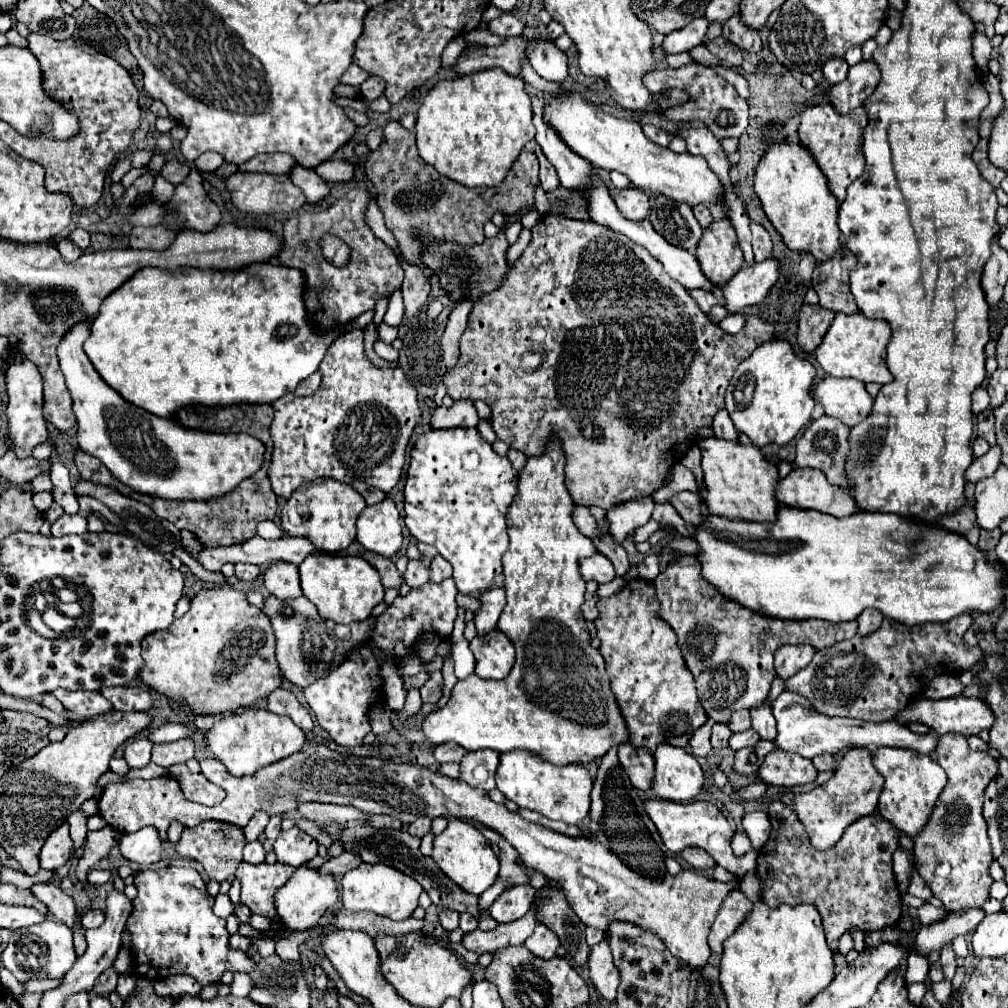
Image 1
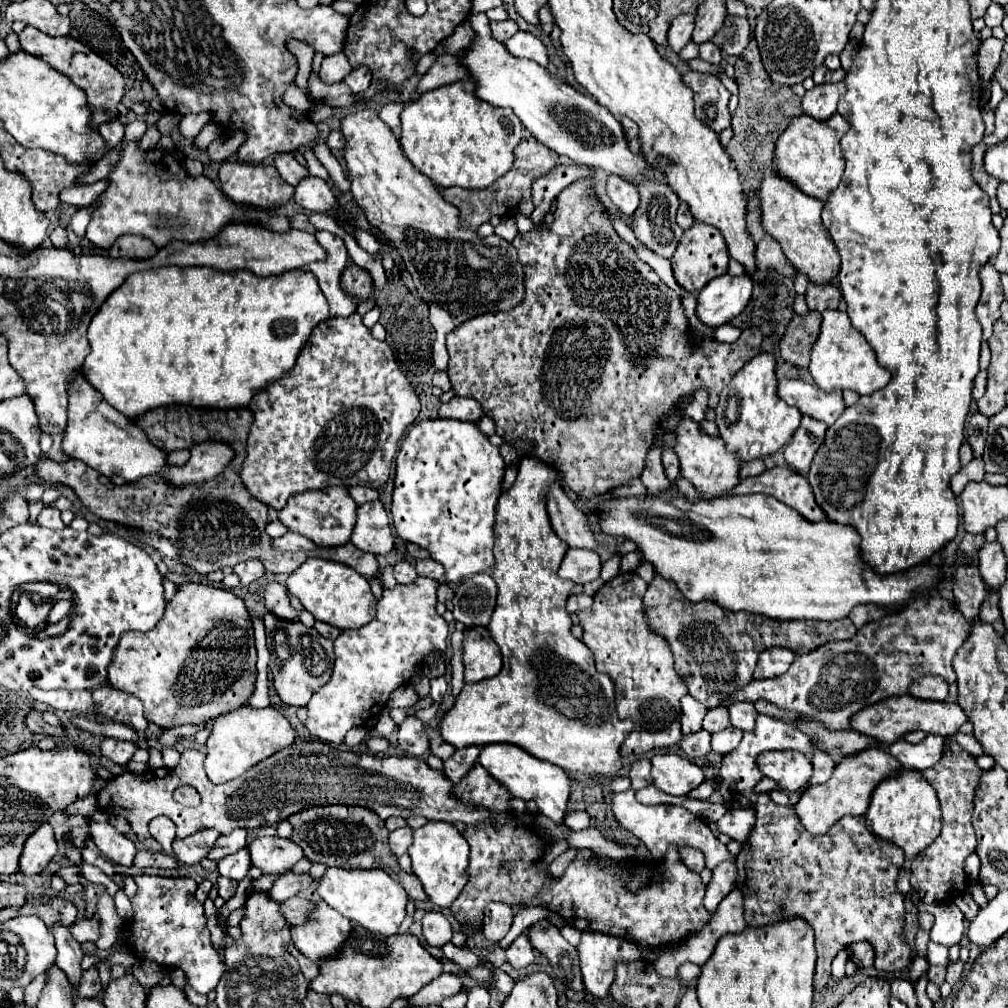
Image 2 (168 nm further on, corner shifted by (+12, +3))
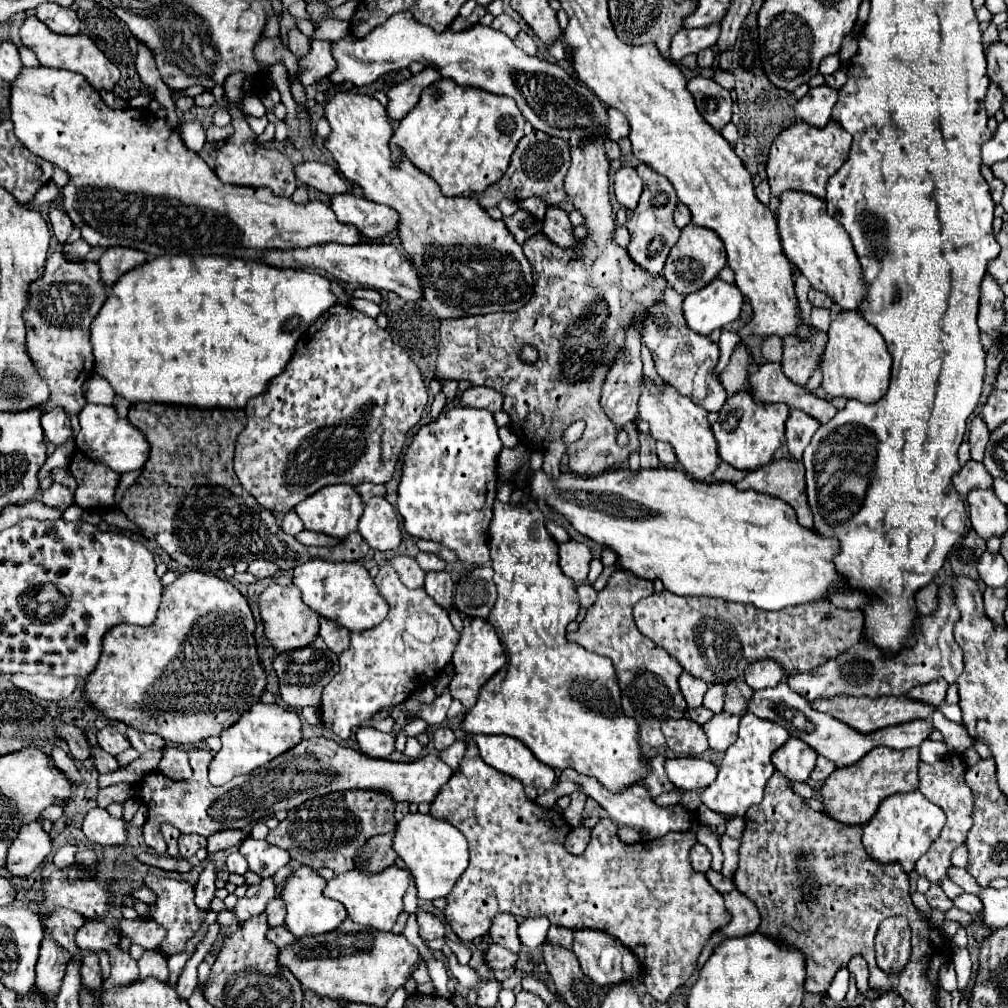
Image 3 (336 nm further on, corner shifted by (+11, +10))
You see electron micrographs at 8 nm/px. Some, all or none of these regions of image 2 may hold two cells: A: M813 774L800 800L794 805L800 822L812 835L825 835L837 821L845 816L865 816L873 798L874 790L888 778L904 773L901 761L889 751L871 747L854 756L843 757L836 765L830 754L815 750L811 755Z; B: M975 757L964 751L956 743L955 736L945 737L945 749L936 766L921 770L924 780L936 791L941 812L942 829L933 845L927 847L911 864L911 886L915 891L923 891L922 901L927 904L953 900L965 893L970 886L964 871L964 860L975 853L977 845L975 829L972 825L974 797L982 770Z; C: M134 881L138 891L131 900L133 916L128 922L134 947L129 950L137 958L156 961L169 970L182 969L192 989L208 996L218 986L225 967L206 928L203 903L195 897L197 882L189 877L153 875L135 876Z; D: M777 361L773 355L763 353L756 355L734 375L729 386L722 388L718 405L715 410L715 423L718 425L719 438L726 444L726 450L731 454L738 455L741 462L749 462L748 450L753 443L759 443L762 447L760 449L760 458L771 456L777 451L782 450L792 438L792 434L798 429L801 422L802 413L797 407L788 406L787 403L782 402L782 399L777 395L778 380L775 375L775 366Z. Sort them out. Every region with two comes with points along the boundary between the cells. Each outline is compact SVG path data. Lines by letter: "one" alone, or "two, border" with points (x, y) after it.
A: two, border (836, 765), (827, 780), (809, 786)
B: one
C: one
D: one

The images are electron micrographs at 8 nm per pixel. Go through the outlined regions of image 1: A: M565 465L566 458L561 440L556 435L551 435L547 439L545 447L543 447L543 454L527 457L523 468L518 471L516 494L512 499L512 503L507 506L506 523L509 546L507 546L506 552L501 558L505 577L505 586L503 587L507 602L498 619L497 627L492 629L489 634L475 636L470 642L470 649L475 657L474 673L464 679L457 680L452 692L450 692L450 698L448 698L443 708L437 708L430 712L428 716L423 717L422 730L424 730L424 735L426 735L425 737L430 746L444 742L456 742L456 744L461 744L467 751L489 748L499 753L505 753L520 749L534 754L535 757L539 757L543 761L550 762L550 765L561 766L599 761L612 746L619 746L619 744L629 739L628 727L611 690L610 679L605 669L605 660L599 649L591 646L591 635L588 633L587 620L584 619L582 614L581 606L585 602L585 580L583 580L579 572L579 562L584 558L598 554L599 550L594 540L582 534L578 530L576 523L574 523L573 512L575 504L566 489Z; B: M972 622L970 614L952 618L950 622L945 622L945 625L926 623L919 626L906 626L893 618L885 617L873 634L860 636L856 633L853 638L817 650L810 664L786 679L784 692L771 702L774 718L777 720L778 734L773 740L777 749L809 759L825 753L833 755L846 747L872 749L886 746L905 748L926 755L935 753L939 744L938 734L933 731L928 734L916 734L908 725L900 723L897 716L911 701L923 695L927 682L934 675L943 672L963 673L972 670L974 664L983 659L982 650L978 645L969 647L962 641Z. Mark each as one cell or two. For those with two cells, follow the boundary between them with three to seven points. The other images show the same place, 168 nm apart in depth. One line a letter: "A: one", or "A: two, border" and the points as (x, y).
A: two, border (495, 628), (499, 629), (513, 644), (513, 663), (502, 679), (480, 677), (474, 673)
B: two, border (785, 689), (797, 690), (816, 709), (828, 715), (853, 717), (866, 721), (896, 719)

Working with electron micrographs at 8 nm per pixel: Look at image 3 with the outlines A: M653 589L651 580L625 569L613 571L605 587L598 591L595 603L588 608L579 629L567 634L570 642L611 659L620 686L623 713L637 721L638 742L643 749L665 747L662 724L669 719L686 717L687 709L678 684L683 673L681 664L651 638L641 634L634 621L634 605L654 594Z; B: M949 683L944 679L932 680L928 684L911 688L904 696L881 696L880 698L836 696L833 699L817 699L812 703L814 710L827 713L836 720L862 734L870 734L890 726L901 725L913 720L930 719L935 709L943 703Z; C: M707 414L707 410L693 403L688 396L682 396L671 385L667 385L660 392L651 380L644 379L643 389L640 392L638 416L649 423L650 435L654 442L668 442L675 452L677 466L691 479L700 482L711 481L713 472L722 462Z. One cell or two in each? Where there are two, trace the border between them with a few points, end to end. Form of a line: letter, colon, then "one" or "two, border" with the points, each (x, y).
A: one
B: two, border (905, 695), (930, 703), (936, 708)
C: one

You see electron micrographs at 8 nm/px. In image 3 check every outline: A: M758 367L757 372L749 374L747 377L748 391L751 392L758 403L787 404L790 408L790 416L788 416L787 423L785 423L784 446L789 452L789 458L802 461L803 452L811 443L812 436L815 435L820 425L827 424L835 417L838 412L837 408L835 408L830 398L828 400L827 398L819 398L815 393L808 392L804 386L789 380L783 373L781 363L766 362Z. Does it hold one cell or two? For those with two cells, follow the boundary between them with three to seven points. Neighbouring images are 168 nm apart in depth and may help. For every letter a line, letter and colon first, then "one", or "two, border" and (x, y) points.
A: two, border (790, 409), (798, 408), (803, 410), (820, 424)

